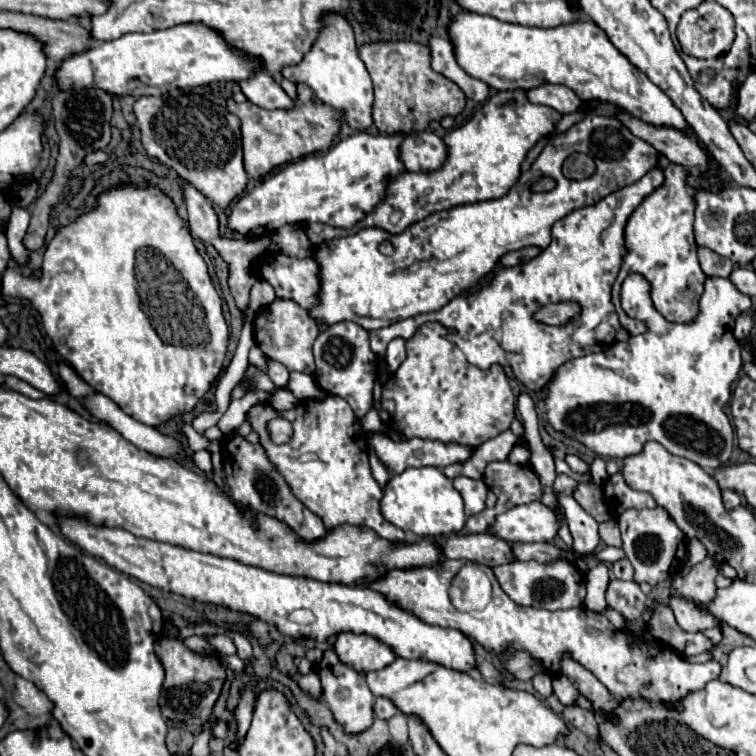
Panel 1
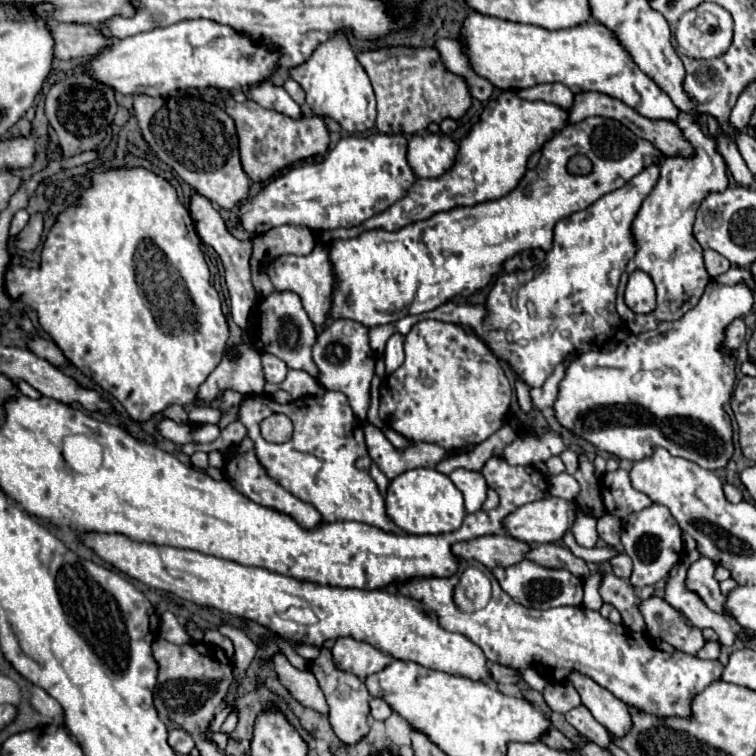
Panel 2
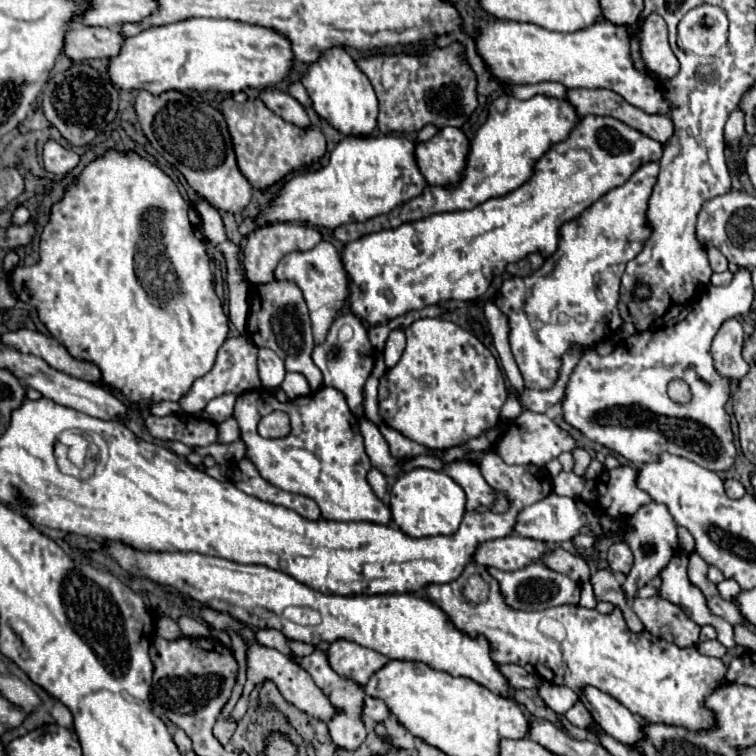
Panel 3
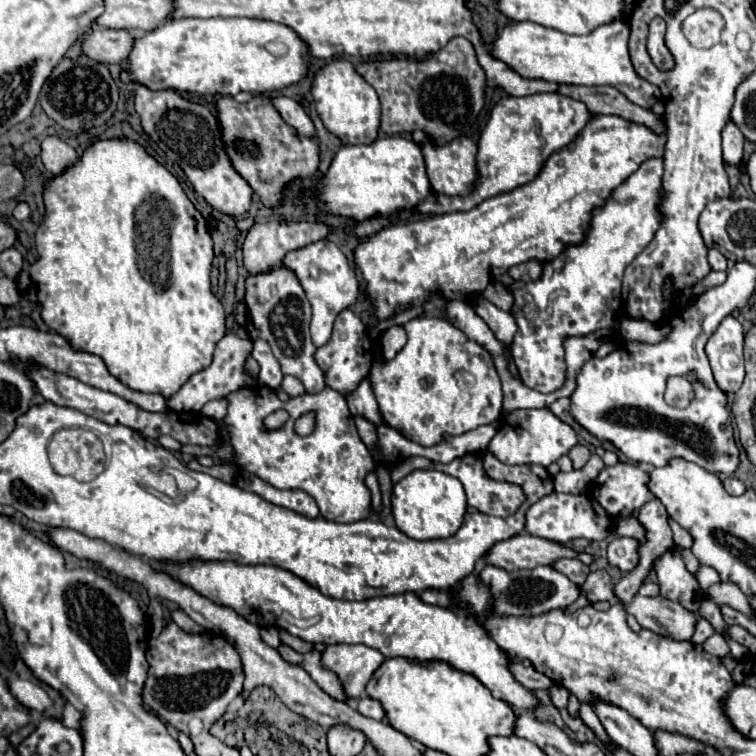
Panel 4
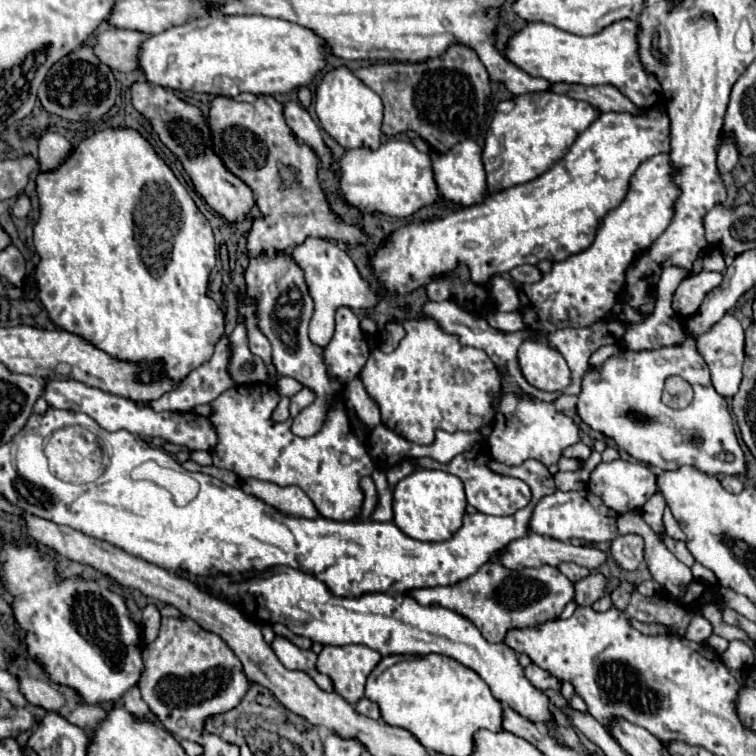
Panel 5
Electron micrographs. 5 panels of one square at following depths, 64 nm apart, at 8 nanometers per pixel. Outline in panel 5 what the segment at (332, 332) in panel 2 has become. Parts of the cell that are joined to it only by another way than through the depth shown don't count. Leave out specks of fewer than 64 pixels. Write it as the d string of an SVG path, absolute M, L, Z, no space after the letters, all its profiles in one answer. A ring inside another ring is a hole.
M340 306L336 310L336 332L330 344L324 348L324 360L330 374L348 384L350 380L358 378L364 360L368 360L368 352L370 346L360 330L358 316L350 308Z

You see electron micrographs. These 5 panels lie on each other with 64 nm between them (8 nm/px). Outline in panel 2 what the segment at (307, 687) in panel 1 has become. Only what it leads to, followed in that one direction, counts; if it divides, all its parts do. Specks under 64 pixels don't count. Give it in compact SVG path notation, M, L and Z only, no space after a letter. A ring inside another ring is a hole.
M274 654L272 656L272 664L274 664L274 672L278 676L278 680L284 684L284 688L292 694L292 698L296 702L300 702L306 708L312 708L320 714L328 712L328 704L326 698L316 682L316 678L312 676L312 672L308 670L298 670L294 668L284 654Z

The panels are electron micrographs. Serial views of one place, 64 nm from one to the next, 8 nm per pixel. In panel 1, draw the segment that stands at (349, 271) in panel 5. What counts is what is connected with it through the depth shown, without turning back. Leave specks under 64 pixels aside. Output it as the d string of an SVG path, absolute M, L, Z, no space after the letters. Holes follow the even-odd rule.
M272 252L266 260L260 260L254 270L274 286L278 298L292 298L306 310L316 306L322 284L320 266L314 256L292 258L282 252Z

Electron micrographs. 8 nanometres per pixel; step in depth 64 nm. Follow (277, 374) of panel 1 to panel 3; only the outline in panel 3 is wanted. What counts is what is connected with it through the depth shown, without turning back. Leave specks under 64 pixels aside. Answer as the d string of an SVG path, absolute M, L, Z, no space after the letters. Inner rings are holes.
M258 348L258 374L262 386L278 388L286 376L284 362L270 348Z

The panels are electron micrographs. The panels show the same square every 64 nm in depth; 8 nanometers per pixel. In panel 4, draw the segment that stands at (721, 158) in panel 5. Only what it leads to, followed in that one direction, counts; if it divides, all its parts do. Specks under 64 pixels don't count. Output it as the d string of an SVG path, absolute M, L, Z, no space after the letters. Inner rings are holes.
M728 122L726 128L722 130L722 158L726 166L738 166L742 162L742 146L744 146L744 136L736 128L736 124Z

